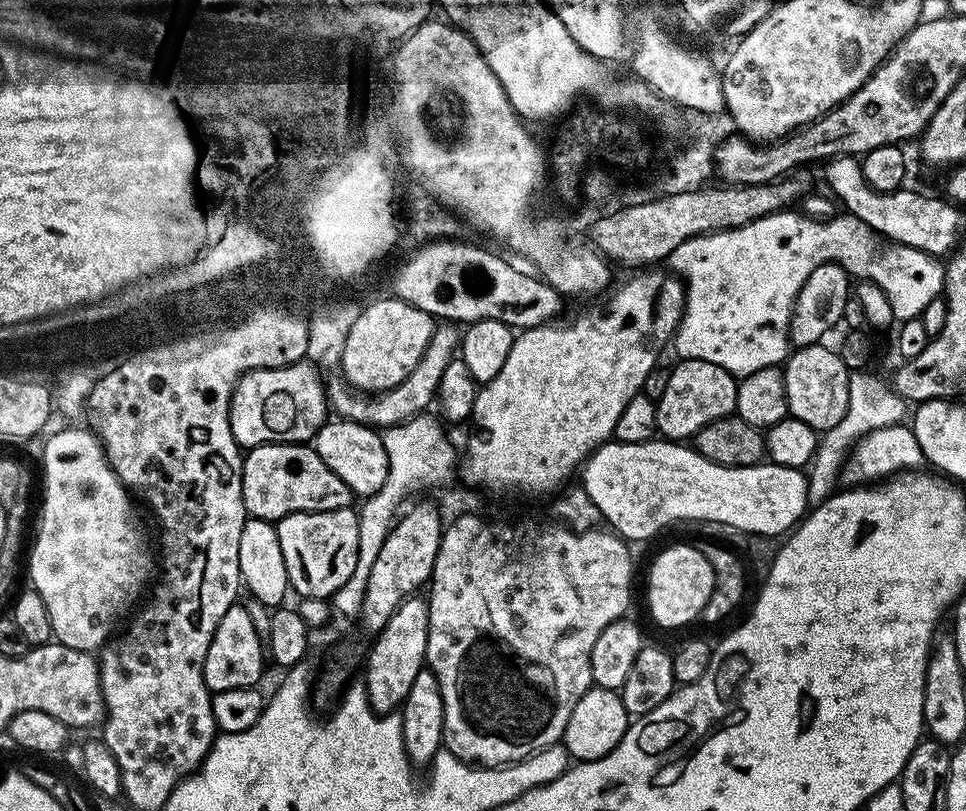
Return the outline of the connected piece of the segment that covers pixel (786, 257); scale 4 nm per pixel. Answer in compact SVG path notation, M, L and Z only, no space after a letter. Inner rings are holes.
M775 212L746 226L709 232L707 236L692 236L682 242L678 250L671 252L666 261L667 267L684 281L685 286L684 313L674 337L674 348L676 344L680 360L714 362L714 366L722 366L737 378L763 368L783 365L790 355L792 311L798 294L806 278L810 278L818 266L829 262L841 264L849 277L881 288L890 298L892 319L896 322L923 317L926 306L941 299L945 265L937 257L901 244L889 243L885 246L881 237L866 226L866 222L851 214L837 214L823 221L797 212Z

